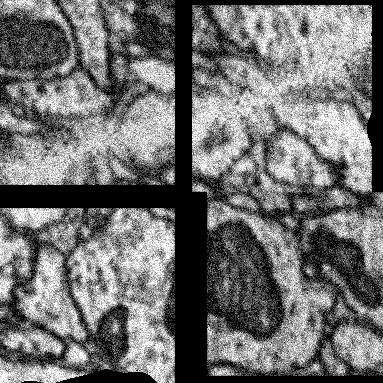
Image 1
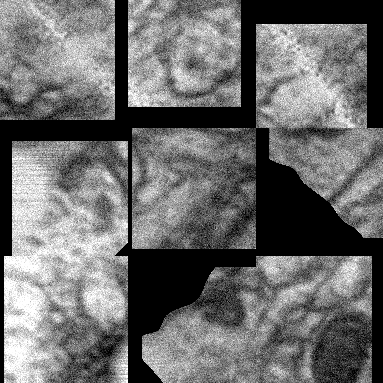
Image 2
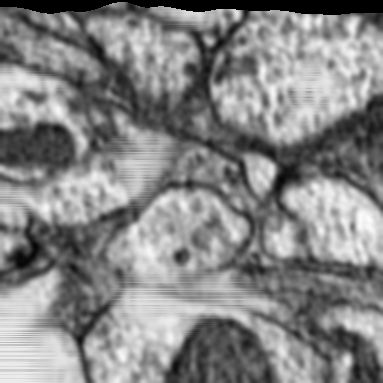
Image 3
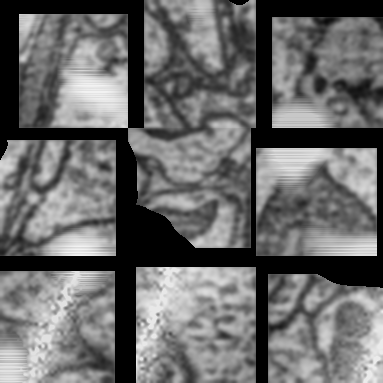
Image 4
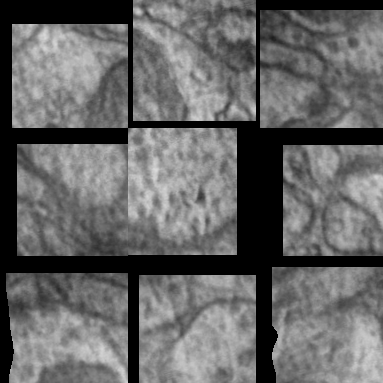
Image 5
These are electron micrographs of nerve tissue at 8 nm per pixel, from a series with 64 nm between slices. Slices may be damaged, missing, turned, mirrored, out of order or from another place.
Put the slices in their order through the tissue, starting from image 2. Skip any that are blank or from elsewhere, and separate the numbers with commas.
2, 1, 5, 3, 4

